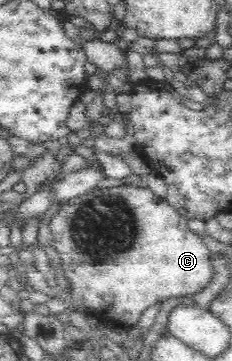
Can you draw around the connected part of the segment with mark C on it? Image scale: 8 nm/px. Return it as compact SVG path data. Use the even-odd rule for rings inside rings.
M138 184L120 187L109 187L109 189L89 189L88 192L82 193L80 196L73 197L67 204L61 206L51 223L49 223L51 229L51 237L53 237L52 244L60 257L60 264L63 270L63 277L67 279L69 283L69 289L65 290L65 295L69 297L69 305L67 309L71 312L77 312L79 314L84 313L89 317L95 317L101 322L102 328L112 326L115 328L119 325L126 325L128 329L137 326L141 315L153 307L153 305L159 305L163 301L169 301L169 299L175 299L175 297L190 297L195 293L199 293L201 289L208 287L213 279L213 266L211 264L211 252L205 242L203 241L202 234L195 234L191 231L187 225L187 221L182 219L173 207L171 207L167 200L156 196L147 187L141 187Z

